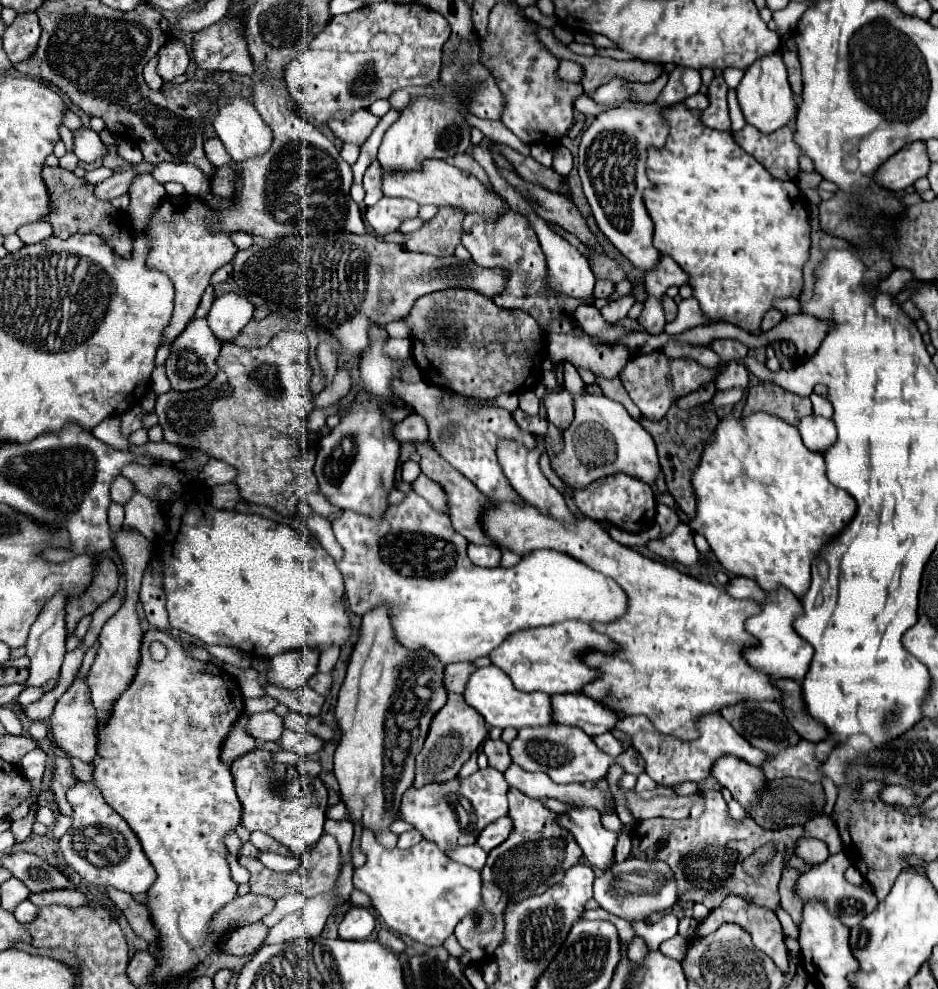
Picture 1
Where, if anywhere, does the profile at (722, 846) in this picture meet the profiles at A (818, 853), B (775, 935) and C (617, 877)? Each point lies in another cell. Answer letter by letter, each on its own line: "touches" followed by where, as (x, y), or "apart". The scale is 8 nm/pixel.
A: touches (815, 838)
B: touches (744, 897)
C: touches (669, 866)

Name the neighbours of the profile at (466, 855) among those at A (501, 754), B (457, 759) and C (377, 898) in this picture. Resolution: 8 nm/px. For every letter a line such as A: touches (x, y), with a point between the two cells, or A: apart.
A: apart
B: apart
C: touches (463, 864)

